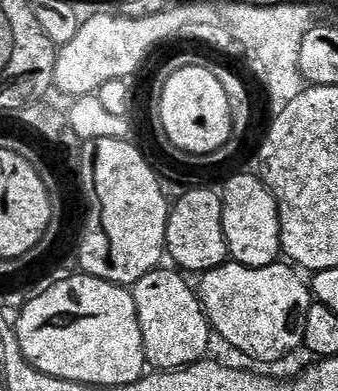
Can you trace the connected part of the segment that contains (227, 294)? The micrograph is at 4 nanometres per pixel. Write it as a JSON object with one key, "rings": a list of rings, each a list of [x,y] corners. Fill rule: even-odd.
{"rings":[[[228,260],[225,265],[213,268],[202,275],[200,282],[203,283],[198,283],[197,286],[197,293],[212,331],[224,337],[233,348],[240,349],[264,364],[281,360],[303,346],[305,320],[309,316],[309,308],[313,305],[311,287],[305,278],[303,282],[304,275],[294,265],[283,265],[282,261],[278,261],[265,268],[249,268],[234,260]]]}

